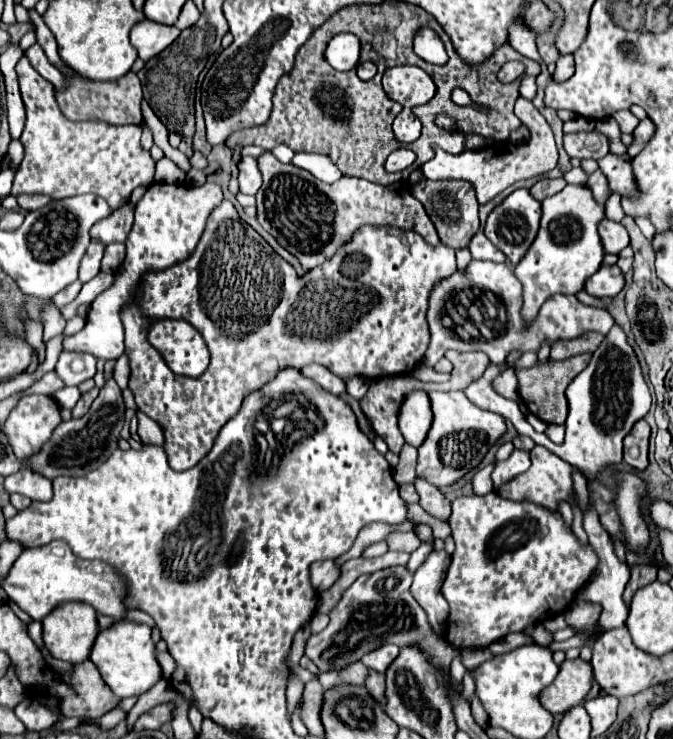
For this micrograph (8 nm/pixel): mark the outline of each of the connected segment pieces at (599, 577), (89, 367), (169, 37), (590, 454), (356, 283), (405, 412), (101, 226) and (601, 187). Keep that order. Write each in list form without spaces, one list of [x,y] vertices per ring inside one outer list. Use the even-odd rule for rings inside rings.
[[[590,512],[590,514],[584,514],[584,530],[588,534],[588,542],[596,548],[598,552],[598,558],[600,558],[600,564],[598,564],[598,570],[594,572],[594,576],[588,580],[588,584],[578,592],[578,598],[582,600],[588,600],[588,602],[596,602],[600,604],[604,610],[602,610],[602,616],[598,620],[598,628],[602,632],[610,630],[610,628],[618,628],[618,626],[624,626],[626,624],[626,616],[628,616],[628,610],[622,602],[622,592],[630,580],[630,568],[626,564],[622,564],[616,554],[614,554],[614,546],[612,546],[612,540],[608,536],[608,532],[602,528],[600,520],[598,520],[598,514],[596,512]]]
[[[62,352],[56,364],[56,374],[66,386],[78,386],[80,382],[94,378],[98,358],[82,352]]]
[[[142,20],[136,28],[132,28],[130,42],[134,44],[142,60],[150,60],[158,56],[162,50],[166,50],[178,36],[180,36],[180,30],[176,26]]]
[[[614,326],[592,354],[590,364],[582,370],[566,390],[570,412],[566,420],[566,442],[550,448],[562,460],[580,468],[586,478],[596,476],[602,468],[622,462],[622,440],[650,410],[650,390],[640,372],[634,350],[626,342],[620,326]]]
[[[224,200],[224,202],[222,202],[222,204],[220,204],[220,206],[218,206],[218,208],[216,208],[216,210],[214,210],[214,212],[212,212],[212,214],[210,214],[210,218],[208,218],[208,224],[206,224],[206,230],[204,230],[204,234],[202,234],[202,240],[200,240],[200,246],[196,246],[196,248],[198,248],[198,250],[196,250],[196,252],[194,252],[194,256],[192,256],[192,258],[190,258],[190,260],[186,260],[186,262],[184,262],[184,264],[182,264],[182,266],[172,266],[172,268],[166,268],[166,270],[162,270],[162,272],[150,272],[150,274],[146,274],[146,276],[144,276],[144,278],[142,278],[142,288],[140,288],[140,292],[138,292],[138,300],[136,300],[136,304],[134,304],[134,306],[130,306],[130,308],[126,308],[126,310],[124,310],[124,312],[122,312],[122,322],[124,322],[124,326],[126,326],[126,354],[128,354],[128,356],[130,356],[130,370],[132,370],[132,374],[130,374],[130,384],[128,384],[128,388],[130,388],[130,390],[132,390],[132,394],[134,394],[134,400],[136,400],[136,406],[138,406],[138,410],[140,410],[140,412],[144,412],[144,414],[146,414],[146,416],[150,416],[150,418],[152,418],[152,420],[154,420],[154,422],[158,422],[158,424],[160,424],[160,428],[162,428],[162,430],[164,430],[164,438],[166,438],[166,440],[164,440],[164,442],[166,442],[166,444],[164,444],[164,452],[166,452],[166,456],[168,456],[168,464],[170,464],[170,468],[172,468],[172,470],[188,470],[188,468],[194,468],[194,466],[196,466],[196,464],[198,464],[198,462],[200,462],[200,460],[202,460],[202,458],[204,458],[204,456],[206,456],[206,454],[208,454],[208,452],[210,452],[210,448],[212,448],[212,442],[214,442],[214,438],[216,438],[216,436],[218,436],[218,432],[220,432],[220,428],[222,428],[222,426],[224,426],[224,424],[226,424],[226,422],[228,422],[228,420],[230,420],[230,418],[232,418],[232,416],[234,416],[234,414],[236,414],[236,412],[238,412],[238,410],[240,410],[240,404],[242,404],[242,400],[244,400],[244,396],[246,396],[246,394],[248,394],[248,392],[252,392],[252,390],[256,390],[256,388],[260,388],[260,386],[264,386],[264,384],[266,384],[266,382],[270,382],[270,380],[272,380],[272,378],[274,378],[274,376],[276,376],[276,372],[278,372],[278,370],[280,370],[280,368],[284,368],[284,366],[294,366],[294,368],[304,368],[304,366],[306,366],[306,364],[312,364],[312,362],[316,362],[316,364],[322,364],[322,366],[326,366],[326,368],[330,368],[330,370],[332,370],[332,374],[336,374],[336,376],[340,376],[340,378],[342,378],[342,380],[350,380],[350,378],[354,378],[354,376],[360,376],[360,378],[368,378],[368,380],[376,380],[376,378],[384,378],[384,376],[394,376],[394,374],[410,374],[410,372],[414,372],[414,368],[416,368],[416,366],[418,366],[418,364],[420,364],[420,360],[422,360],[422,356],[424,356],[424,354],[426,354],[426,348],[428,348],[428,344],[430,344],[430,328],[428,328],[428,324],[426,324],[426,304],[428,304],[428,300],[430,300],[430,288],[434,288],[434,284],[438,284],[438,280],[444,280],[444,278],[446,278],[446,276],[452,276],[452,274],[454,274],[454,272],[456,272],[456,252],[454,252],[454,250],[452,250],[452,248],[448,248],[448,246],[444,246],[444,244],[438,244],[438,246],[430,246],[430,244],[428,244],[428,242],[426,242],[426,240],[424,240],[424,238],[422,238],[422,236],[420,236],[420,234],[416,234],[416,232],[412,232],[412,230],[400,230],[400,228],[390,228],[390,226],[386,226],[386,228],[360,228],[360,230],[358,230],[358,232],[356,232],[356,234],[354,234],[354,236],[352,236],[352,240],[350,240],[350,242],[348,242],[348,244],[346,244],[346,246],[344,246],[344,248],[340,248],[340,250],[338,250],[338,252],[336,252],[336,256],[334,256],[334,258],[332,258],[332,260],[328,260],[328,262],[324,262],[324,264],[320,264],[320,266],[316,266],[316,268],[312,268],[312,270],[310,270],[310,272],[306,272],[306,274],[304,274],[304,276],[290,276],[290,278],[286,278],[286,276],[288,276],[288,274],[286,274],[286,272],[294,272],[294,274],[296,274],[296,270],[294,270],[294,266],[290,266],[290,264],[288,264],[288,262],[286,262],[286,260],[284,260],[284,258],[282,258],[282,256],[280,256],[280,254],[278,254],[278,252],[274,252],[274,248],[272,248],[272,246],[270,246],[270,244],[268,244],[268,242],[266,242],[266,240],[264,240],[264,238],[262,238],[262,236],[260,236],[260,234],[258,234],[258,232],[256,232],[256,230],[254,230],[254,228],[252,228],[252,226],[250,226],[250,224],[246,224],[246,222],[244,222],[244,220],[242,220],[242,218],[240,218],[240,216],[238,216],[238,212],[236,212],[236,208],[234,208],[234,206],[232,206],[232,202],[230,202],[230,200]],[[190,264],[194,264],[194,266],[196,266],[196,268],[194,268],[194,270],[190,270]],[[152,318],[178,318],[178,320],[186,320],[186,322],[190,322],[190,324],[192,324],[192,326],[194,326],[194,328],[196,328],[196,330],[198,330],[198,332],[200,332],[200,334],[204,334],[204,342],[206,342],[206,344],[208,344],[208,350],[210,350],[210,354],[212,354],[212,358],[210,358],[210,366],[208,366],[208,370],[206,370],[206,372],[204,372],[204,374],[202,374],[202,376],[198,376],[198,378],[188,378],[188,376],[178,376],[178,374],[174,374],[174,372],[172,372],[172,370],[170,370],[170,369],[169,369],[169,368],[168,368],[168,367],[167,367],[167,366],[166,366],[166,363],[165,363],[165,361],[164,361],[164,359],[163,359],[163,358],[162,358],[162,355],[161,355],[161,354],[160,354],[160,352],[159,352],[159,351],[158,351],[158,350],[156,350],[156,349],[155,349],[155,348],[154,348],[154,347],[153,347],[153,346],[152,346],[152,345],[151,345],[151,344],[150,344],[150,342],[148,342],[148,340],[146,340],[146,332],[144,332],[144,330],[146,330],[146,326],[148,326],[148,324],[150,324],[150,322],[152,322]]]
[[[412,392],[406,396],[398,424],[400,432],[406,440],[406,444],[418,448],[422,440],[426,440],[426,432],[430,432],[430,422],[432,422],[432,408],[430,408],[430,398],[426,392]]]
[[[126,204],[116,212],[112,212],[106,220],[100,220],[98,224],[94,224],[94,228],[90,230],[90,236],[92,238],[96,236],[104,244],[124,242],[132,228],[132,220],[134,220],[134,206]]]
[[[594,172],[594,174],[588,178],[588,184],[586,184],[586,186],[592,190],[594,198],[600,200],[600,204],[604,204],[604,202],[608,200],[610,188],[608,188],[608,180],[606,180],[606,176],[604,176],[602,172]]]

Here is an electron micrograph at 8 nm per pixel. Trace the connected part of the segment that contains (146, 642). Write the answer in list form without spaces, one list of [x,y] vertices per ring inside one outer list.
[[[120,620],[112,628],[100,630],[94,648],[90,652],[90,660],[96,664],[98,672],[102,674],[102,680],[110,686],[110,690],[118,698],[140,696],[162,678],[162,668],[154,656],[152,628],[146,624]]]

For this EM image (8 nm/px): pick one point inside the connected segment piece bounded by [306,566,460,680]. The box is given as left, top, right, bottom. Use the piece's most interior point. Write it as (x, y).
(378, 608)

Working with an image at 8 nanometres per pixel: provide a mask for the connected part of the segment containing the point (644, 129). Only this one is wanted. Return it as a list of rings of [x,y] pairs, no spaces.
[[[644,118],[644,120],[638,124],[638,128],[634,130],[634,142],[632,142],[632,146],[628,148],[630,158],[634,158],[634,156],[650,142],[650,136],[654,136],[654,122],[652,122],[650,118]]]

